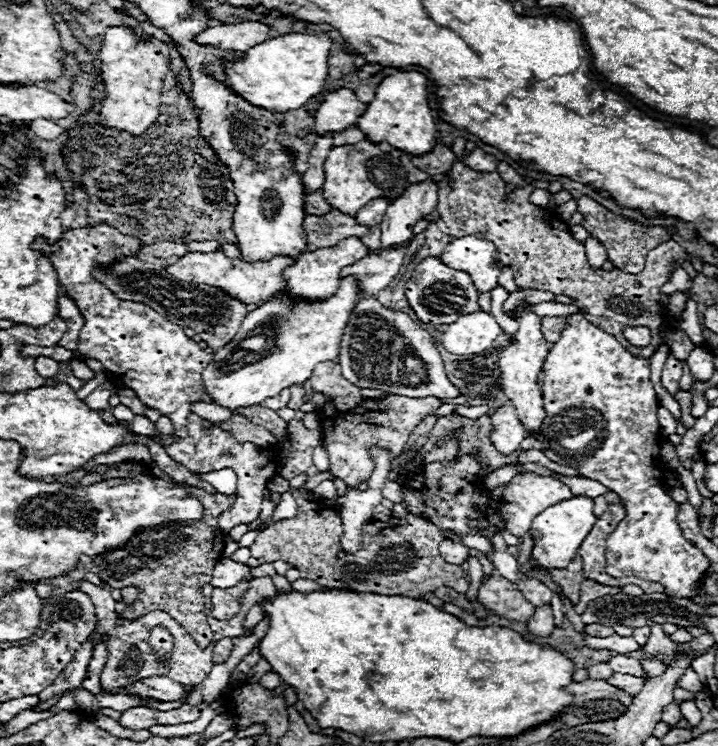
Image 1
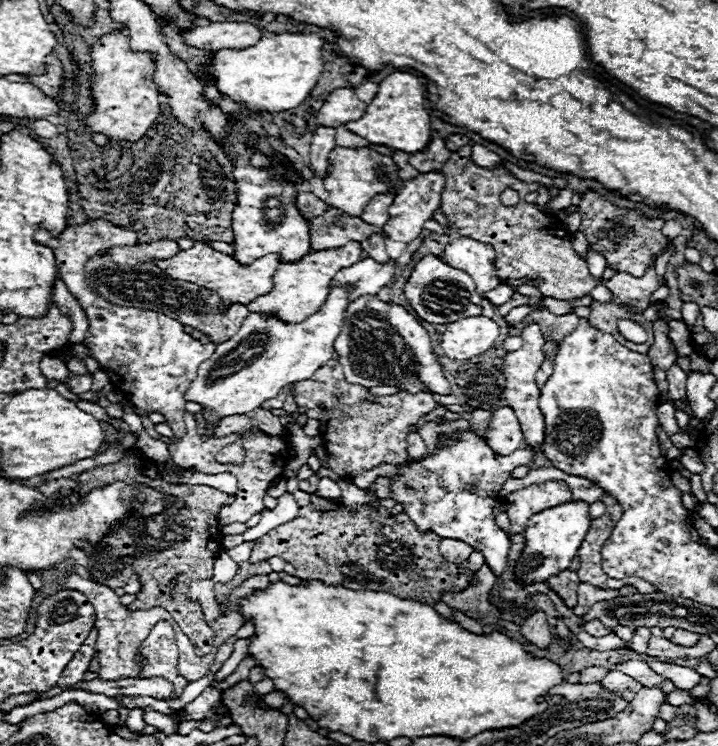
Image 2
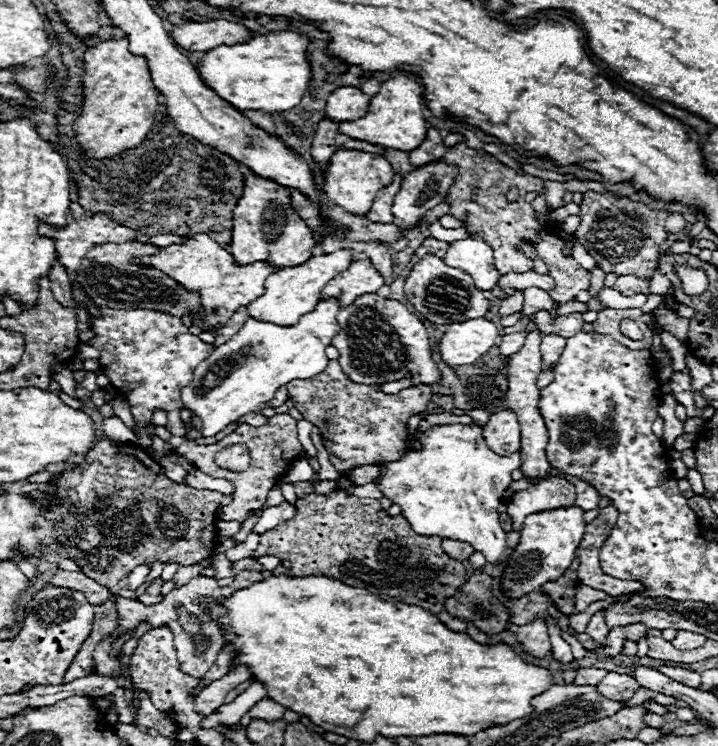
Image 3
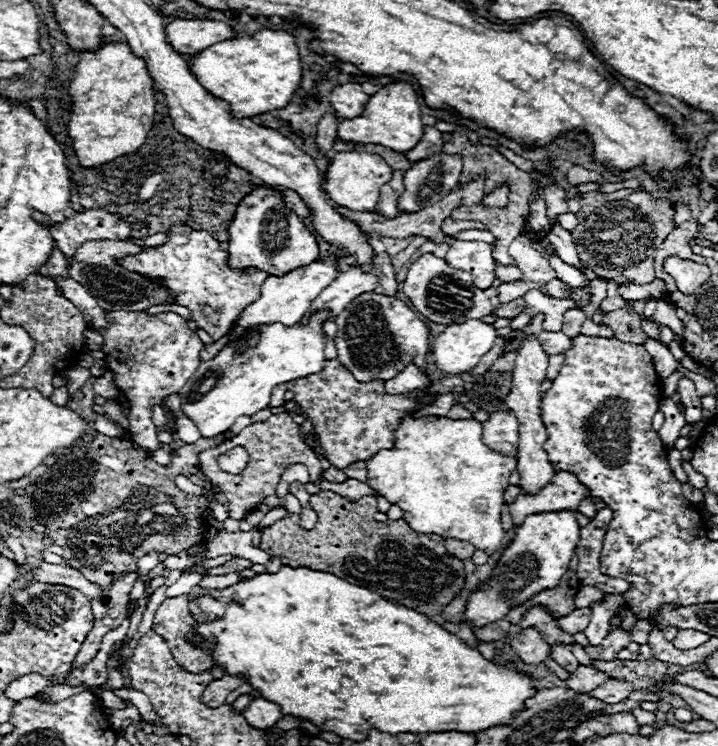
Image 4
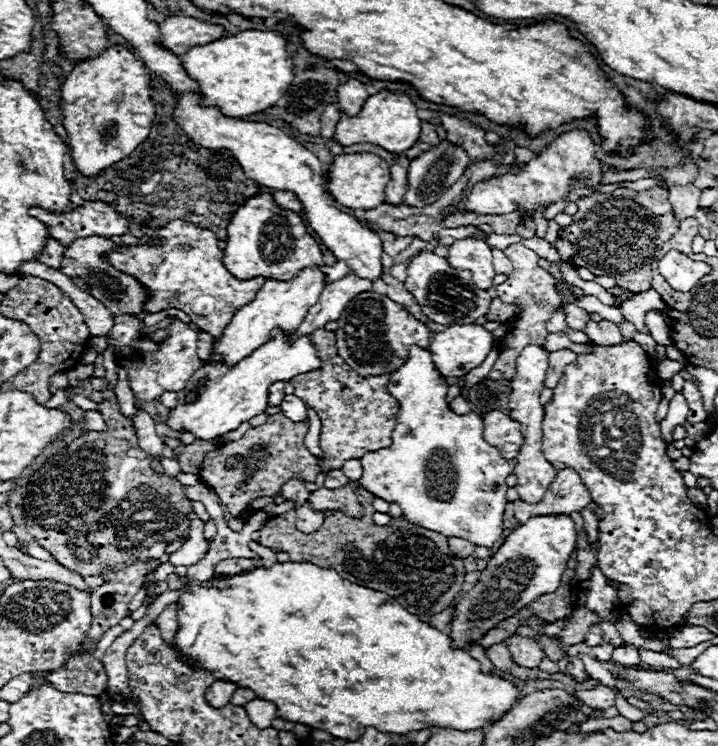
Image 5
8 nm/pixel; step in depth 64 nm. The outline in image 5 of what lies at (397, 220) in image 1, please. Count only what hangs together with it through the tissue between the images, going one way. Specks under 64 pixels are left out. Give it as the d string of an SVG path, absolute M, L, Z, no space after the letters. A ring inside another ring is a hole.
M444 138L434 150L428 150L426 154L420 154L418 158L414 158L410 162L408 192L404 196L404 202L408 206L416 206L416 208L422 208L422 206L428 206L428 204L436 202L464 174L468 162L470 162L470 158L468 158L466 150L462 150L460 146L454 146L452 142L448 142Z

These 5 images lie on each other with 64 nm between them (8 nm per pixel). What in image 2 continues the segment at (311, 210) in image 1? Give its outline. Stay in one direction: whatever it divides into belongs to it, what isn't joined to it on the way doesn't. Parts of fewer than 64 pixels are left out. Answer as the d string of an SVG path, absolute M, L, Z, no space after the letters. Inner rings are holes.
M298 192L296 206L300 208L300 212L302 212L302 216L306 220L310 220L312 216L316 218L316 216L320 216L326 210L326 204L320 198L316 198L312 192Z

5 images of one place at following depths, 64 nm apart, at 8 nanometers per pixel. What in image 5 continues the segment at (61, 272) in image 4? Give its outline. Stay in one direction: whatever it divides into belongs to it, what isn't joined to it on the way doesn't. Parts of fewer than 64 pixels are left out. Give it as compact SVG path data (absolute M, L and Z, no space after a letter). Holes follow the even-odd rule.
M48 236L46 248L42 248L42 254L38 254L38 262L52 268L60 268L60 256L62 256L62 246L54 238Z

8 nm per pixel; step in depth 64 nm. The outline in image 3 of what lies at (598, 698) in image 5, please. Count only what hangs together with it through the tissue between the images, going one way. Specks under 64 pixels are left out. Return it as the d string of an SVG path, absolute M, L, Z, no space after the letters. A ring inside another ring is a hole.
M608 672L606 678L598 684L598 692L610 700L616 702L624 702L628 698L634 696L634 692L638 690L638 682L632 676L624 676L624 674L616 674L616 672Z

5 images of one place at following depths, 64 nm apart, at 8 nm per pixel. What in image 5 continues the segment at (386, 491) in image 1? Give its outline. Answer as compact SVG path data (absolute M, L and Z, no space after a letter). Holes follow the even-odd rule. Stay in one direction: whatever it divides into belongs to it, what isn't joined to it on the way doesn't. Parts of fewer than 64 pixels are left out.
M348 482L336 490L320 487L310 492L310 506L314 510L342 510L346 516L362 518L362 506L356 502L354 494L356 482Z

